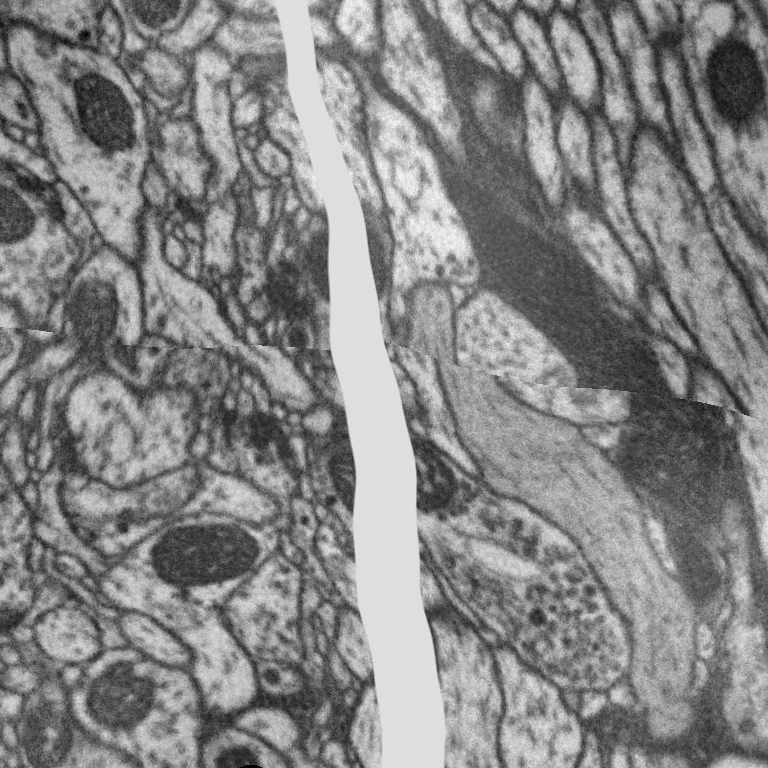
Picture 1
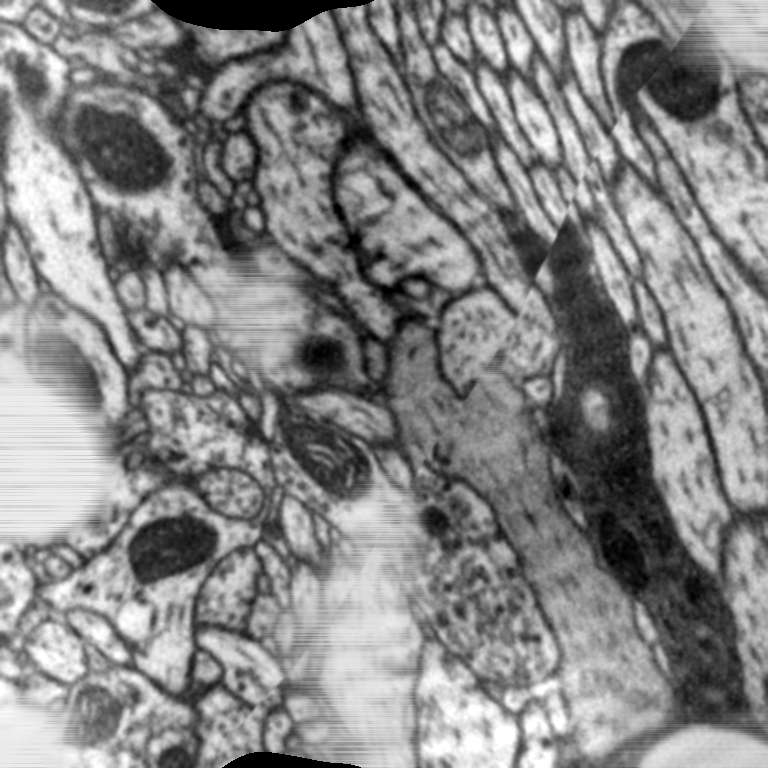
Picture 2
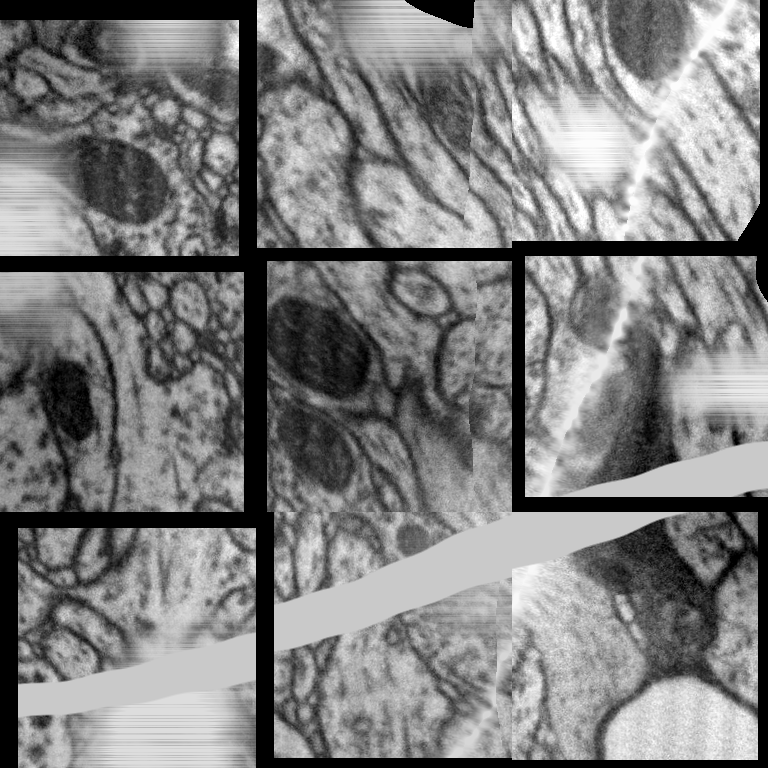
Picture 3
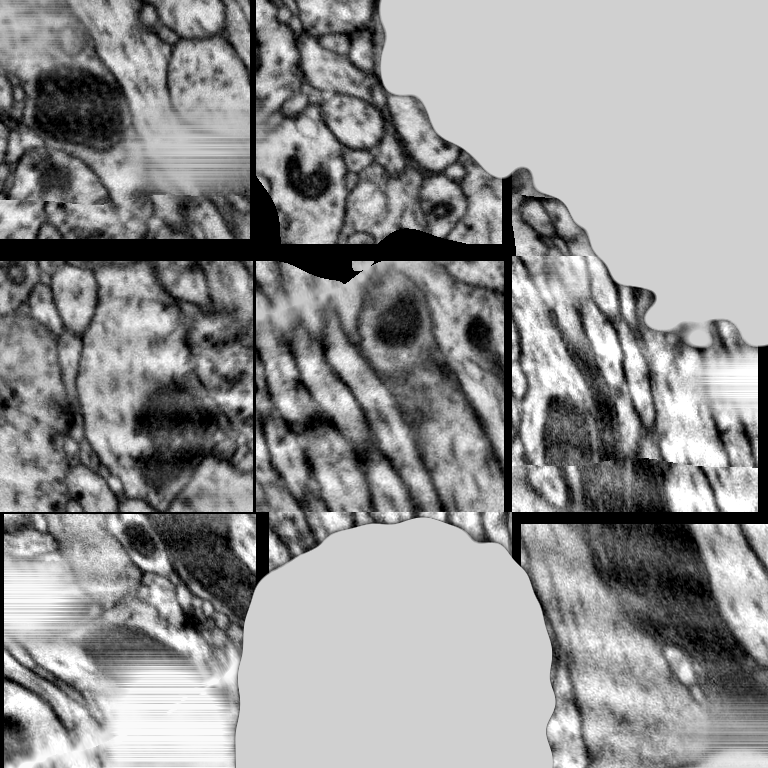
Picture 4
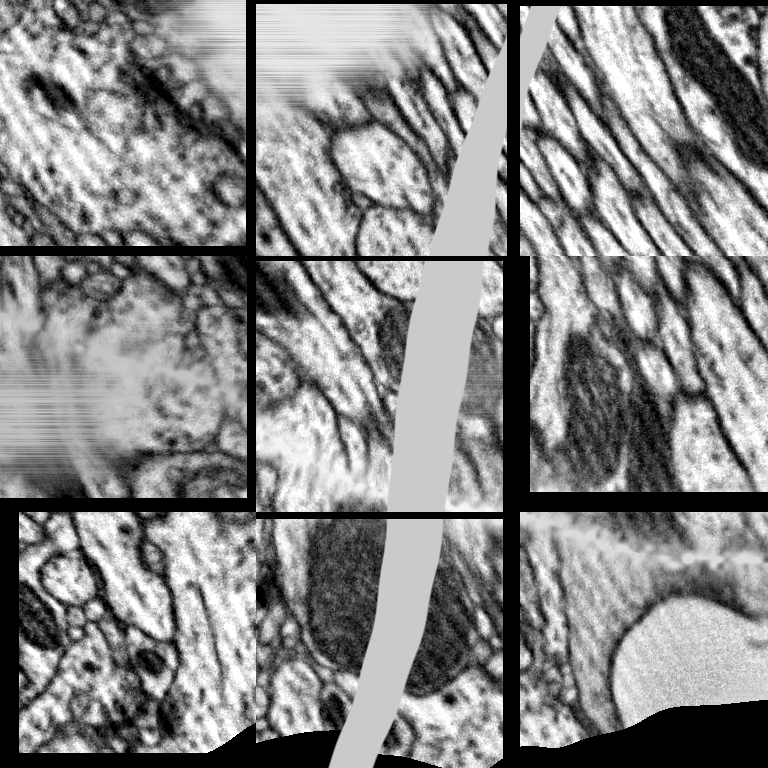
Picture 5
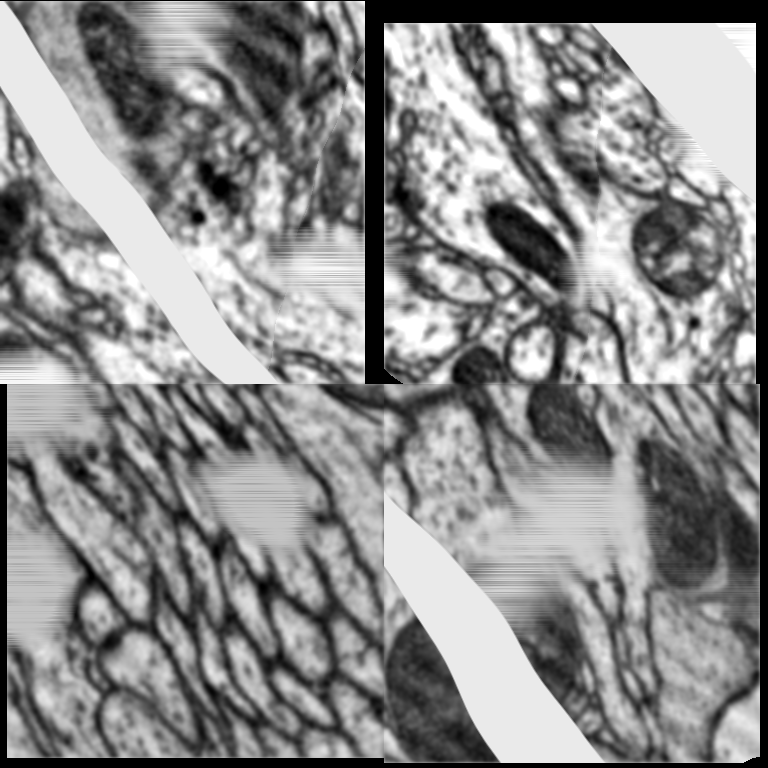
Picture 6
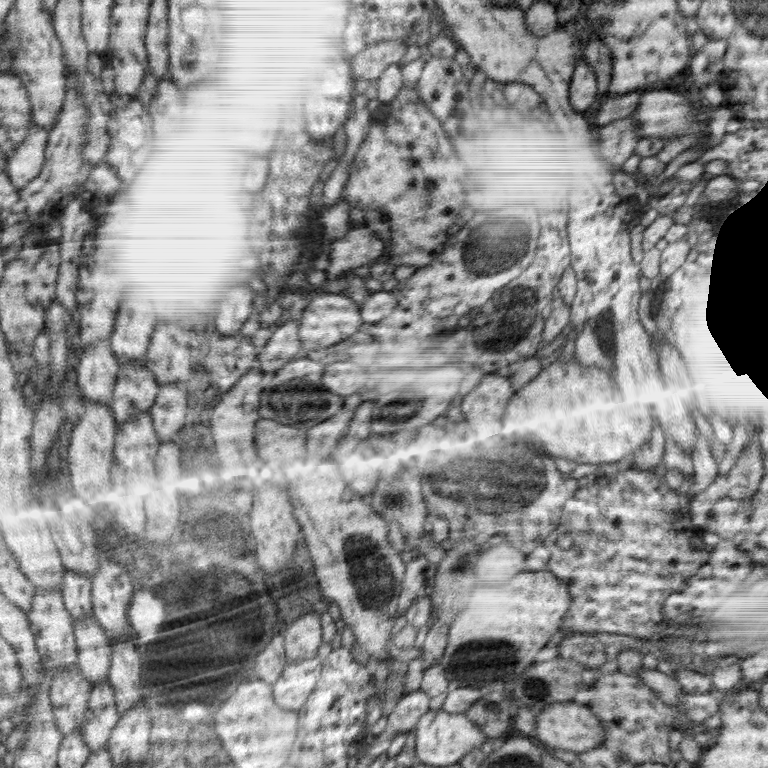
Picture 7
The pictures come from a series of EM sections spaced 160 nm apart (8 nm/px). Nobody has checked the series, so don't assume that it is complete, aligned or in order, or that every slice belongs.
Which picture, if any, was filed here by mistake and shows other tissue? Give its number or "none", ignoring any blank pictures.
7

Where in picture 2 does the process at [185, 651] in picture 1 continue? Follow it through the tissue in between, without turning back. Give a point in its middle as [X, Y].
[91, 627]

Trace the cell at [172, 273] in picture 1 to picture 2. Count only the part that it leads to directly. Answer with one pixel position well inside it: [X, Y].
[156, 333]

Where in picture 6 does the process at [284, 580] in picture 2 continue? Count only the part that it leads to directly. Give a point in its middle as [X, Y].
[681, 192]

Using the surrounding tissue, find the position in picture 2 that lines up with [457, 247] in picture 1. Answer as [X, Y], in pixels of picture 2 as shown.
[439, 248]

